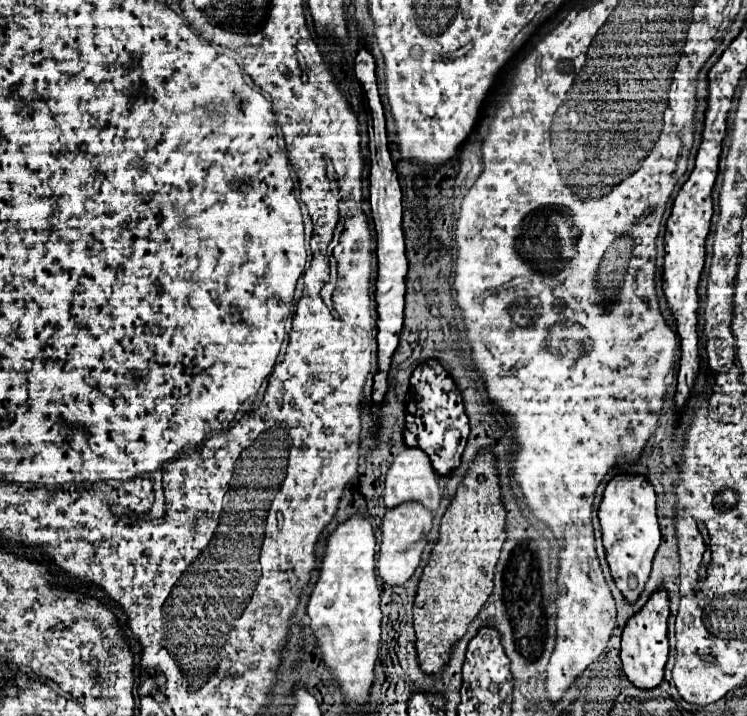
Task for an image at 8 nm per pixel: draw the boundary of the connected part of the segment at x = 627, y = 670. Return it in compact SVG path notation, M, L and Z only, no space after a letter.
M654 592L646 606L628 620L622 632L622 670L628 680L642 690L656 688L664 678L664 668L668 660L668 638L666 638L666 620L668 620L668 602L666 592Z

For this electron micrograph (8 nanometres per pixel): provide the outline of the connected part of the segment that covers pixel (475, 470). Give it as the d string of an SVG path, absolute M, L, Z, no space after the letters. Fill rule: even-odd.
M482 450L470 464L468 476L442 518L440 538L418 584L412 624L416 630L416 654L424 674L440 674L444 670L450 660L450 648L466 634L470 622L488 602L498 554L506 540L504 522L506 510L500 498L496 460L488 450Z

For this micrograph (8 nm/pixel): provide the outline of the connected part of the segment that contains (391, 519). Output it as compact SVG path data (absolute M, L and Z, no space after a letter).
M402 504L398 508L392 508L384 514L380 530L382 530L382 542L380 542L380 552L378 552L378 576L388 584L388 586L402 586L406 584L414 570L420 564L420 556L426 544L418 544L424 534L432 526L432 514L422 508L422 504Z

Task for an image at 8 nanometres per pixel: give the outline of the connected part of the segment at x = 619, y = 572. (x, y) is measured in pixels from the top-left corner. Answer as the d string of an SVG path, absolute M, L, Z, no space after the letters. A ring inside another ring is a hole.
M616 476L604 490L604 498L598 508L598 518L602 526L602 542L610 574L626 602L634 604L640 598L644 584L648 582L652 558L660 546L656 492L652 484L644 476Z

